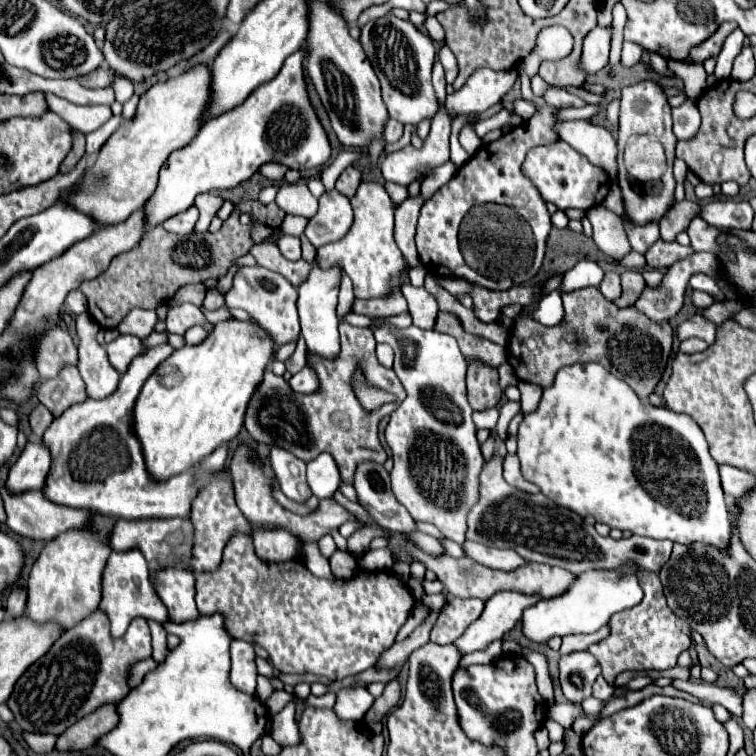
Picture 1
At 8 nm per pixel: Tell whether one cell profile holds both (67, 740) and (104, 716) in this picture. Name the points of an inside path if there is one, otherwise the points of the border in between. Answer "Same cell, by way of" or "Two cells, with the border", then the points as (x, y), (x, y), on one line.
Same cell, by way of (85, 725)

